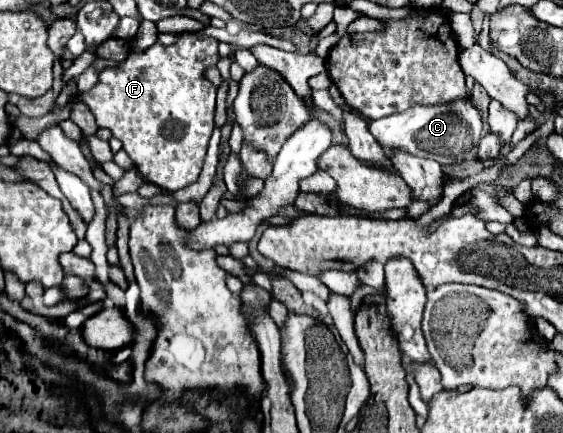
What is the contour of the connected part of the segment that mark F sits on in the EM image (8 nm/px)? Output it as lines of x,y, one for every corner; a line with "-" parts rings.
182,34
176,44
162,46
156,42
146,52
130,52
118,68
104,68
98,82
88,92
78,92
76,102
84,102
96,118
100,128
108,128
114,138
122,142
122,148
132,158
144,180
176,192
194,184
202,172
208,140
214,130
216,86
208,82
202,72
218,62
218,42
214,38
198,38
196,34

